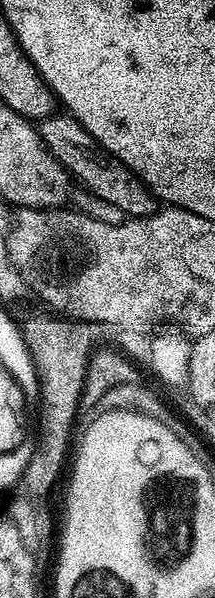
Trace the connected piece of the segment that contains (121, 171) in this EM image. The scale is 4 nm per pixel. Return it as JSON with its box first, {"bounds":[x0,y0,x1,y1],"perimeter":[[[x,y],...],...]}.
{"bounds":[36,111,156,218],"perimeter":[[[55,111],[49,117],[43,117],[37,122],[36,128],[38,134],[42,136],[42,142],[48,147],[48,151],[52,151],[52,155],[57,161],[66,168],[67,173],[75,182],[78,181],[82,185],[86,185],[86,189],[94,197],[99,197],[106,205],[111,205],[114,209],[119,209],[122,215],[127,218],[131,217],[149,217],[156,209],[156,198],[151,192],[149,186],[141,181],[138,176],[128,167],[124,167],[124,163],[120,163],[116,158],[111,157],[103,146],[98,145],[92,135],[88,135],[88,131],[84,131],[82,123],[74,118],[73,115],[65,111]]]}

